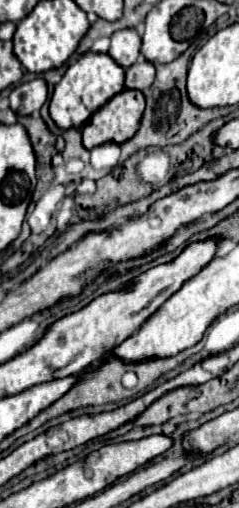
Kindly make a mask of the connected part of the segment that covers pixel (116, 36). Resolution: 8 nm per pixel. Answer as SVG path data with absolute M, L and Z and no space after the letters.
M119 29L111 35L109 55L121 65L129 67L139 59L141 53L141 37L135 29Z

